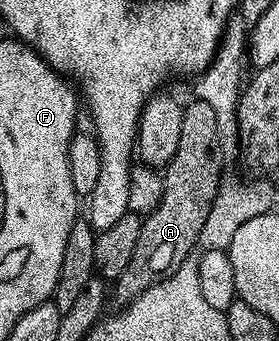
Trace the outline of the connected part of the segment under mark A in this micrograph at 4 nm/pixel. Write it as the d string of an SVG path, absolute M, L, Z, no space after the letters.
M198 100L188 101L183 108L181 141L177 143L177 152L162 171L163 202L142 219L137 248L133 248L133 260L129 260L125 272L114 279L113 302L116 302L116 307L129 305L133 298L141 296L141 292L168 274L175 273L181 264L188 261L187 253L194 248L207 218L209 222L212 217L221 189L219 173L223 170L223 161L225 155L219 142L219 125L213 108Z

